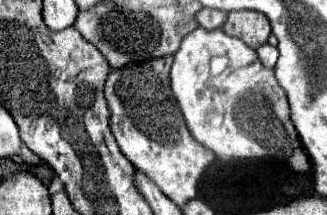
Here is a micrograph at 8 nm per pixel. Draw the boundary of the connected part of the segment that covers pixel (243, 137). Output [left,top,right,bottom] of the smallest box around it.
[170,27,310,173]

